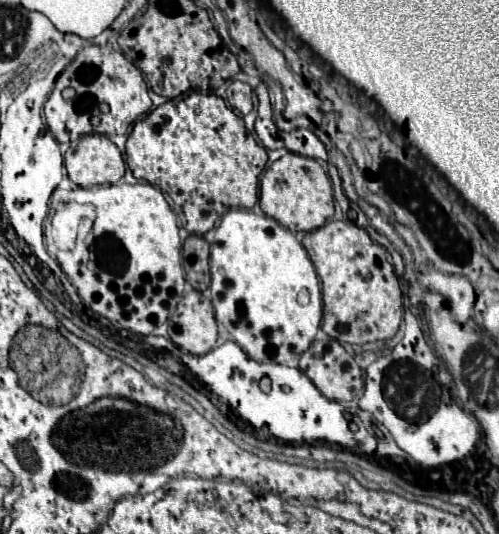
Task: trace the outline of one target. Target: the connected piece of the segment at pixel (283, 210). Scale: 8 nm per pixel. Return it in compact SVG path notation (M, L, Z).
M288 152L262 172L258 204L266 216L274 218L290 232L312 232L334 216L332 182L326 170L314 158Z

